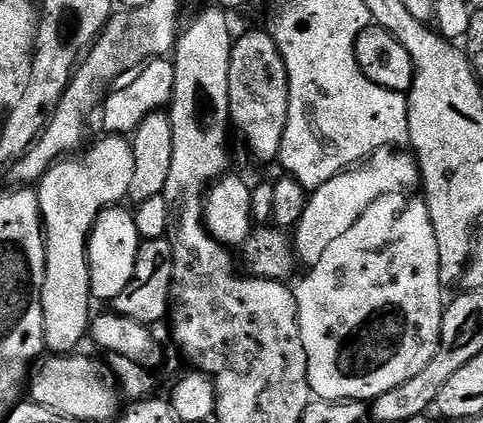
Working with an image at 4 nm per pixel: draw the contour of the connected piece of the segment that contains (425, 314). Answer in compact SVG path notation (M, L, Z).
M410 193L385 195L380 197L368 209L364 209L360 221L348 229L324 249L320 261L316 261L314 267L305 272L306 276L299 281L298 287L293 288L294 300L298 306L298 337L302 341L302 352L306 355L306 377L311 392L319 399L360 399L373 401L384 393L396 389L396 385L404 385L424 365L428 365L430 358L434 356L434 349L438 346L438 338L442 332L442 312L444 310L444 298L442 291L444 284L440 281L440 249L436 249L436 233L432 233L432 217L428 217L425 198L417 197Z

